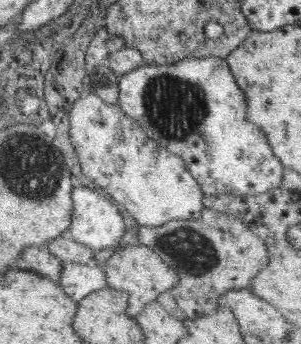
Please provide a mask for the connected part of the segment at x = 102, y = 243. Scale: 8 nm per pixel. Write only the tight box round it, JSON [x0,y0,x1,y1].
[69,185,125,252]

